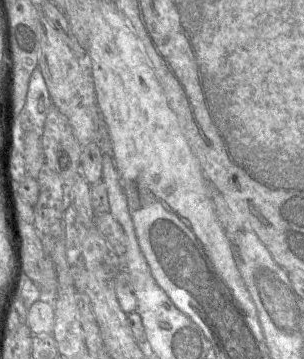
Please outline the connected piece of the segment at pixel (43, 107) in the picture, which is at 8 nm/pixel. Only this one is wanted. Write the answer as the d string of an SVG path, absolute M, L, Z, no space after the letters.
M39 67L33 71L24 105L29 121L43 129L47 115L54 107L49 90Z

